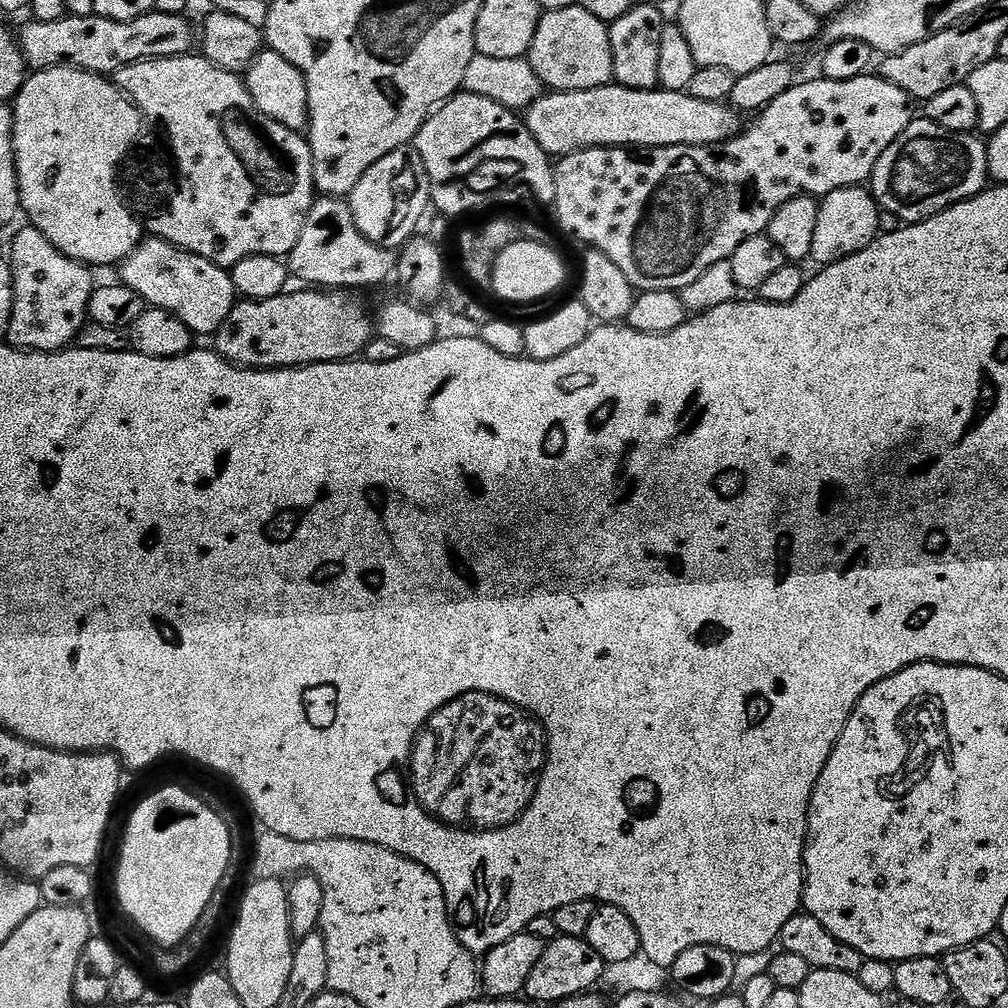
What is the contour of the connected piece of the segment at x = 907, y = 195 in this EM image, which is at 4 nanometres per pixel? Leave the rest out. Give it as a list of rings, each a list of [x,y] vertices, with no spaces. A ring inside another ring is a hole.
[[[913,119],[911,126],[878,158],[870,191],[883,211],[898,214],[905,225],[920,224],[950,206],[985,191],[989,183],[988,145],[979,135],[942,130],[934,122]]]

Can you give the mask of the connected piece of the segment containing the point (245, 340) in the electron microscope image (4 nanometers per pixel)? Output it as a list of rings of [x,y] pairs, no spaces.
[[[340,290],[285,291],[283,296],[269,300],[237,302],[226,322],[215,333],[215,351],[231,364],[242,368],[298,368],[305,364],[332,364],[335,360],[350,360],[359,357],[374,338],[374,320],[355,300],[355,295]]]

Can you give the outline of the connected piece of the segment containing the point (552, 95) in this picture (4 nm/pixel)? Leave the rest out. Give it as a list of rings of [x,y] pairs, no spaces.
[[[621,84],[577,92],[549,91],[526,110],[530,134],[549,158],[563,158],[582,148],[665,148],[725,144],[742,131],[741,117],[727,103],[702,102],[687,92],[634,90]]]

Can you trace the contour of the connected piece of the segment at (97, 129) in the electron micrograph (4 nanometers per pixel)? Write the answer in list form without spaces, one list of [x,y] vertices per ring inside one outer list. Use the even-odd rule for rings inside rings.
[[[47,68],[44,72],[33,71],[20,87],[20,93],[14,97],[14,150],[16,151],[16,169],[18,170],[18,186],[20,187],[20,206],[23,215],[28,215],[27,223],[38,229],[66,258],[78,261],[79,264],[97,266],[96,264],[119,265],[128,259],[135,248],[142,243],[140,236],[141,221],[128,217],[128,212],[120,208],[120,200],[116,200],[116,188],[112,188],[112,160],[120,160],[120,152],[128,148],[128,140],[136,136],[136,105],[116,87],[111,79],[94,72],[84,72],[80,68]]]

